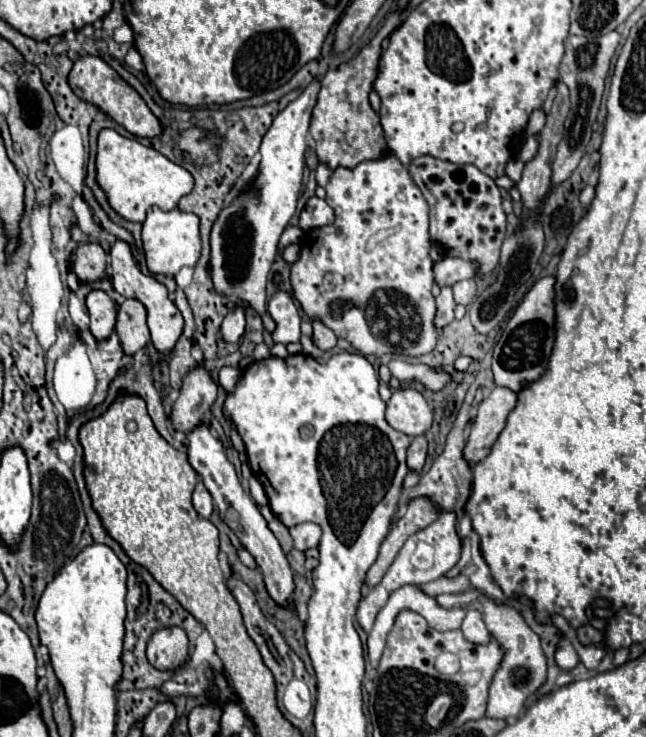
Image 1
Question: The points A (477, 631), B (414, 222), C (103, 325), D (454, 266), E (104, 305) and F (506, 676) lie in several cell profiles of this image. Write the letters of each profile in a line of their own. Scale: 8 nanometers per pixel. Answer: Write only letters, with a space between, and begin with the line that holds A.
A
B
C E
D
F

